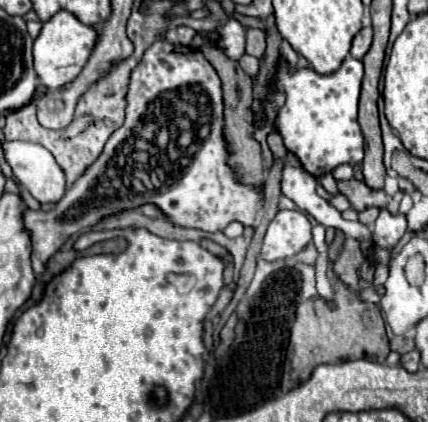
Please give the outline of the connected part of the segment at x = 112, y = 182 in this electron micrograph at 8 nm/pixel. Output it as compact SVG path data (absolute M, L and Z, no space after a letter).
M154 41L144 57L138 61L138 65L132 69L132 75L130 75L130 81L128 81L128 91L126 91L126 119L124 119L124 125L118 127L108 143L104 145L100 157L82 173L82 177L76 179L76 183L66 191L66 195L56 203L54 209L50 211L32 211L28 209L26 215L24 215L24 223L26 223L26 229L32 237L32 267L34 267L34 273L36 275L42 275L48 267L48 259L60 251L60 247L70 239L70 235L78 233L80 229L84 227L94 227L98 225L102 219L110 217L110 215L116 215L116 213L122 213L122 211L128 211L128 209L138 209L146 203L154 203L162 213L164 217L172 223L172 225L178 225L178 227L190 227L190 229L200 229L200 231L206 231L206 233L218 233L218 231L224 231L232 221L238 221L242 223L244 227L252 227L256 223L256 217L264 205L264 191L256 185L248 185L248 183L242 183L236 179L236 171L232 169L232 165L228 163L230 159L230 149L228 149L228 143L226 143L226 137L224 137L224 97L222 97L222 79L218 77L218 73L214 71L214 67L210 65L210 61L202 55L202 51L192 51L190 47L180 47L180 45L170 45L168 41Z

